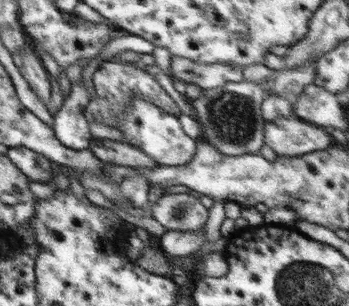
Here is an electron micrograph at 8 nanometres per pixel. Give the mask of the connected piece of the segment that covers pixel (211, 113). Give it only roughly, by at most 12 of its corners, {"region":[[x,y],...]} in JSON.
{"region":[[228,82],[192,101],[223,154],[264,144],[265,86]]}

